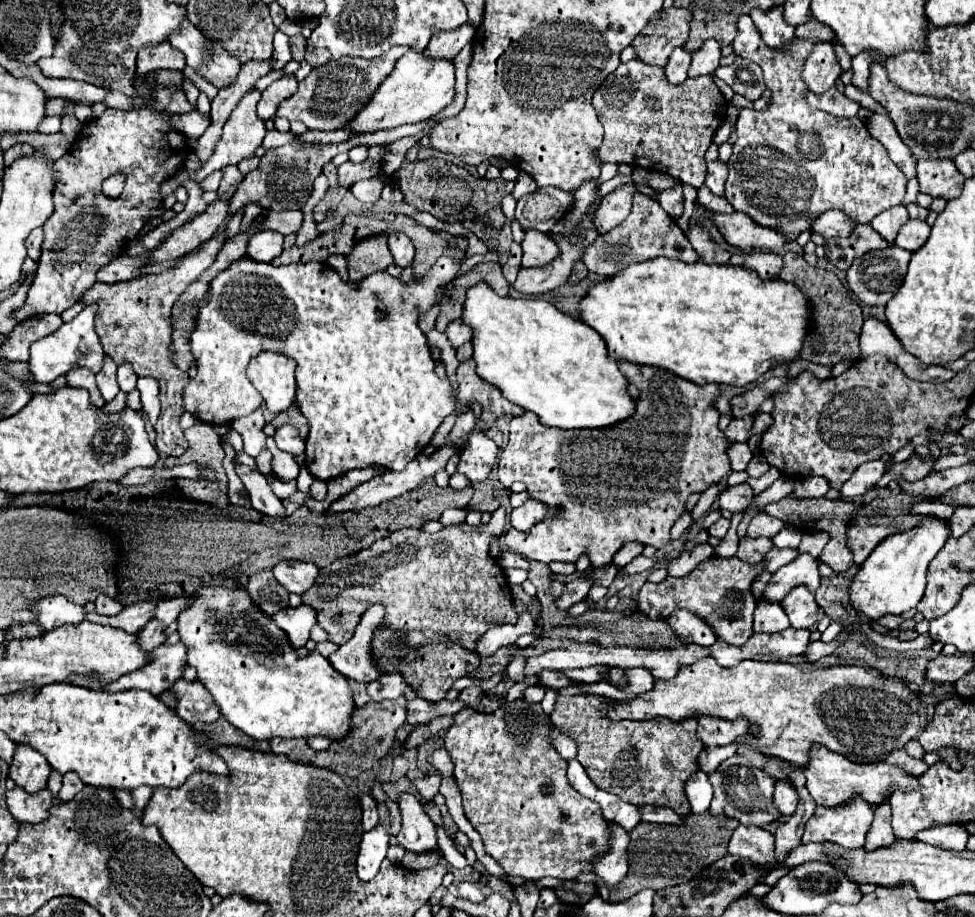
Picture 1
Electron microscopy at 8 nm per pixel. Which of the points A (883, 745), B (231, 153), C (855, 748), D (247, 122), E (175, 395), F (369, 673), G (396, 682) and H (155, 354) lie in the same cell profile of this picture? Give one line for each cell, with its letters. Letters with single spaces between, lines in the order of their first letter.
A C
B D
E H
F
G

